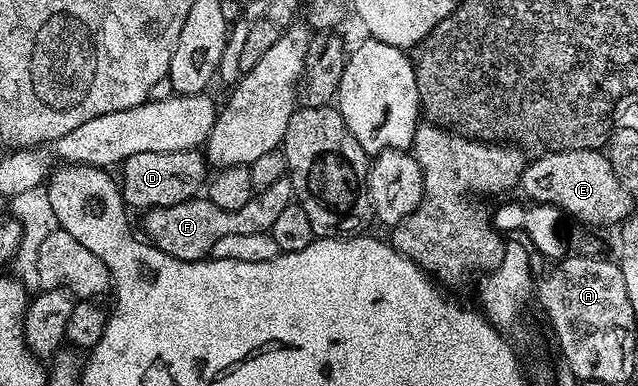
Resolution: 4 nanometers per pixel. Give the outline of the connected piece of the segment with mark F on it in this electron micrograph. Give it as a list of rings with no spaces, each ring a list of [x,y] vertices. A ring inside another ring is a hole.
[[[282,177],[275,183],[268,184],[263,191],[261,188],[248,201],[248,205],[243,205],[235,211],[220,209],[205,197],[191,197],[171,207],[149,208],[145,212],[146,220],[143,221],[142,227],[146,230],[145,238],[164,253],[184,261],[204,259],[210,255],[212,245],[216,245],[220,237],[228,237],[231,233],[271,232],[279,214],[288,209],[294,198],[293,185],[289,178]]]

